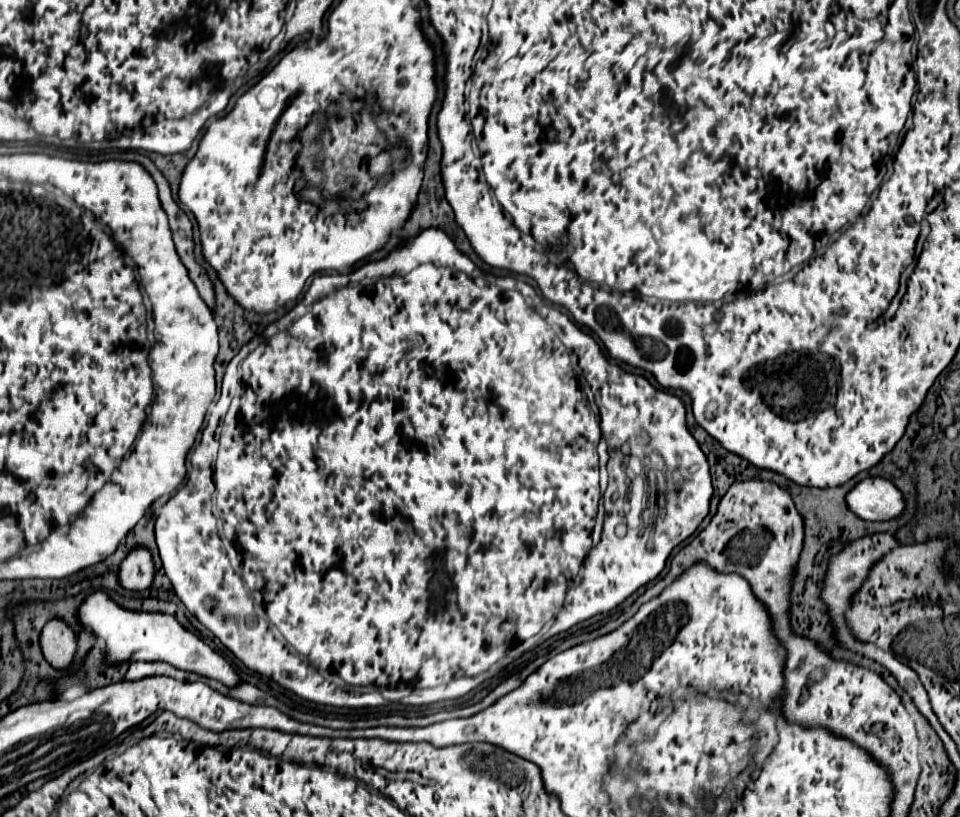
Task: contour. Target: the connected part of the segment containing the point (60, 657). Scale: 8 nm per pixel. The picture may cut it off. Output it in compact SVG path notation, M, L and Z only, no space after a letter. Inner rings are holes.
M52 619L44 625L40 637L40 647L46 661L56 671L68 671L76 663L75 652L78 647L78 635L64 619Z

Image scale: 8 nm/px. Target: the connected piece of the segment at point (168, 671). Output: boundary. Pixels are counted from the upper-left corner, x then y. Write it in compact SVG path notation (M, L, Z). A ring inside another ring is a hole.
M130 663L130 669L126 671L124 679L142 679L148 675L170 675L172 679L178 679L178 681L190 679L190 673L178 671L168 663Z

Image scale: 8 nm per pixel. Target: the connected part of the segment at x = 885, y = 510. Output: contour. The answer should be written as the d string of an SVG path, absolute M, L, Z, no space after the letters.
M868 477L858 483L846 495L846 503L864 521L898 519L906 509L902 491L882 477Z

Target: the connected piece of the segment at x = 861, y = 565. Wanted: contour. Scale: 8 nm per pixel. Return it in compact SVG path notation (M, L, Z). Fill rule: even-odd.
M876 533L876 535L868 535L868 537L862 537L854 543L850 543L842 553L838 553L830 559L828 575L826 575L824 589L822 589L820 597L828 605L834 625L838 623L836 621L838 617L844 617L844 611L850 605L852 593L858 591L858 585L862 585L862 581L866 579L866 573L870 573L870 565L874 565L874 561L878 561L878 557L890 553L890 549L896 549L896 547L900 547L900 541L892 533Z

